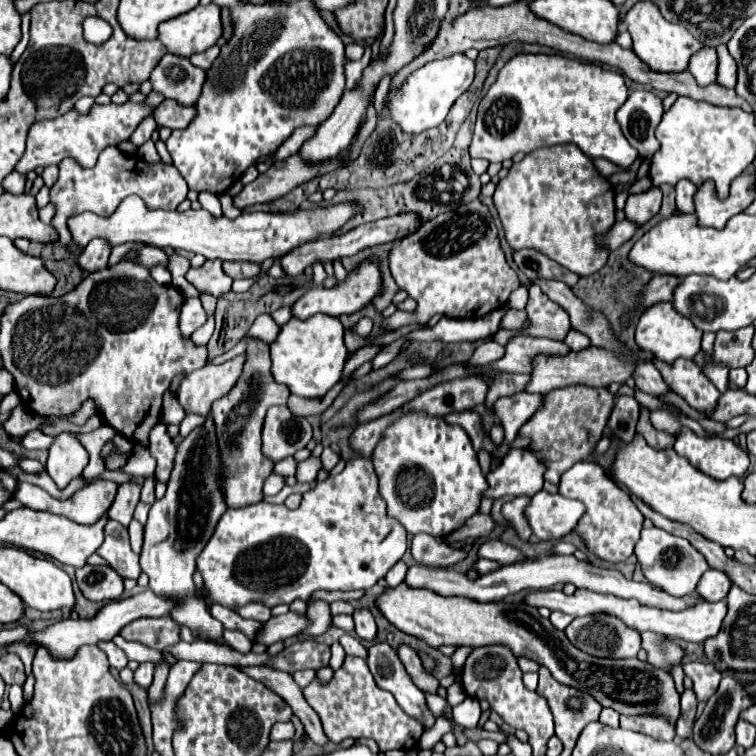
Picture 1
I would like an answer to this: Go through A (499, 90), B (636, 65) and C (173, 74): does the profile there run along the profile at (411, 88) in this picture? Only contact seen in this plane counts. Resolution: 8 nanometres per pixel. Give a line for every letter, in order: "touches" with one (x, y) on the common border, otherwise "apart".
A: apart
B: touches (424, 64)
C: apart

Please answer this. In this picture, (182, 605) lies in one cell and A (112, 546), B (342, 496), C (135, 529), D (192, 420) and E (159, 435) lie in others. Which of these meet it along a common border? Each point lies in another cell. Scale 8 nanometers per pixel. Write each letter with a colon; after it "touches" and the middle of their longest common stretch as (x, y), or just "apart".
A: touches (140, 564)
B: touches (208, 539)
C: touches (143, 538)
D: touches (196, 428)
E: touches (172, 465)

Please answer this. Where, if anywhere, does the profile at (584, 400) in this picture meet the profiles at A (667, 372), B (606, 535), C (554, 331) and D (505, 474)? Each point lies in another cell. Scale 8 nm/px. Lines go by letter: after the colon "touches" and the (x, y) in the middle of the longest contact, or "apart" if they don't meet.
A: apart
B: touches (571, 467)
C: apart
D: touches (541, 460)

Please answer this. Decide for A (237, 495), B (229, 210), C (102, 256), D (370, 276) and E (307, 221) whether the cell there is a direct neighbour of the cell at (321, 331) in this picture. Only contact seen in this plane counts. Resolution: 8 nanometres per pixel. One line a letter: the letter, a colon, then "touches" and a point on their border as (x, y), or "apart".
A: touches (273, 376)
B: apart
C: apart
D: touches (315, 314)
E: apart

